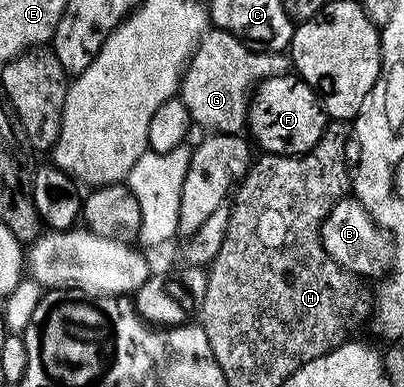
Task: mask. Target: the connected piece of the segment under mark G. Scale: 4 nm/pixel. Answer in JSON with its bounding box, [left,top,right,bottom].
[180,30,292,134]

